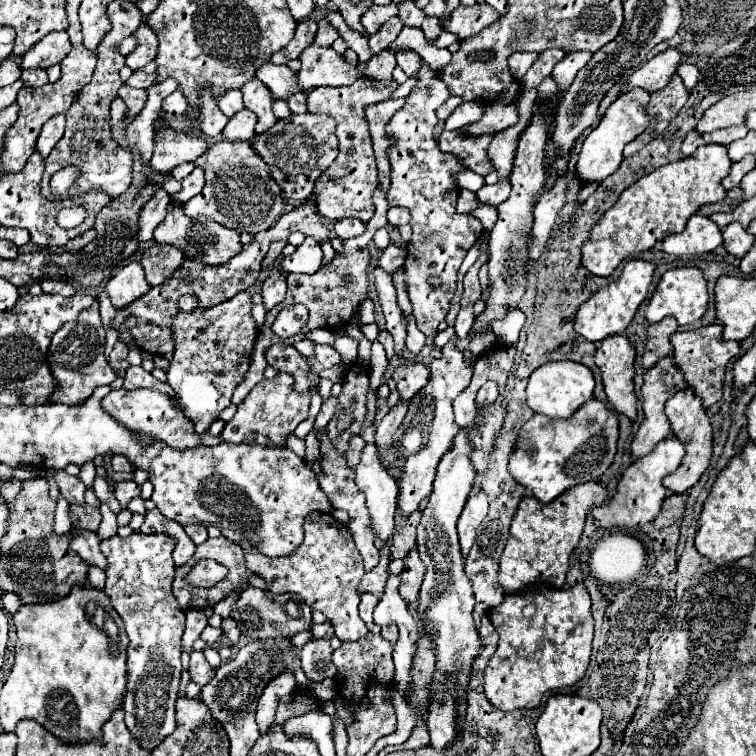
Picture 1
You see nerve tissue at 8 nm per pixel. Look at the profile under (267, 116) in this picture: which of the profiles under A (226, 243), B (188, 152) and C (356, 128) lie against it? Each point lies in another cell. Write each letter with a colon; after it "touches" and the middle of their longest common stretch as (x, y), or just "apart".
A: apart
B: apart
C: apart

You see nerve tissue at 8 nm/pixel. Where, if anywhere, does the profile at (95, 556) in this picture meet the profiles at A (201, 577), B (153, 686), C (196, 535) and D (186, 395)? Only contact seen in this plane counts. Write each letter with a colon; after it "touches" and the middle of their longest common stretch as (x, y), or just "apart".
A: apart
B: touches (104, 555)
C: apart
D: apart

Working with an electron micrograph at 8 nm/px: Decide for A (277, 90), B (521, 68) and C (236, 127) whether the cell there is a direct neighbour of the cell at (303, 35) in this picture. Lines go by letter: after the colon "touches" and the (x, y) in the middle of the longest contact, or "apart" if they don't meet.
A: touches (277, 64)
B: apart
C: apart

